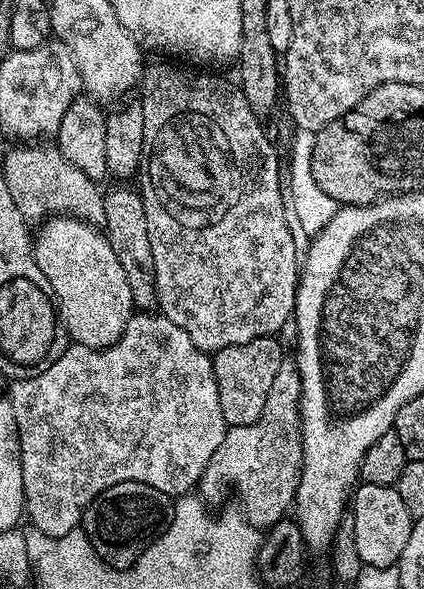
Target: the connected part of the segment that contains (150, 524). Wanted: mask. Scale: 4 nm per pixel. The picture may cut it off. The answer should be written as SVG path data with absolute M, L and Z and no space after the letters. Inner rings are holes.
M129 481L108 487L82 512L81 529L88 535L92 547L107 565L129 567L158 536L160 526L167 520L166 494L144 483ZM162 521L162 522L161 522ZM159 524L159 525L158 525Z

